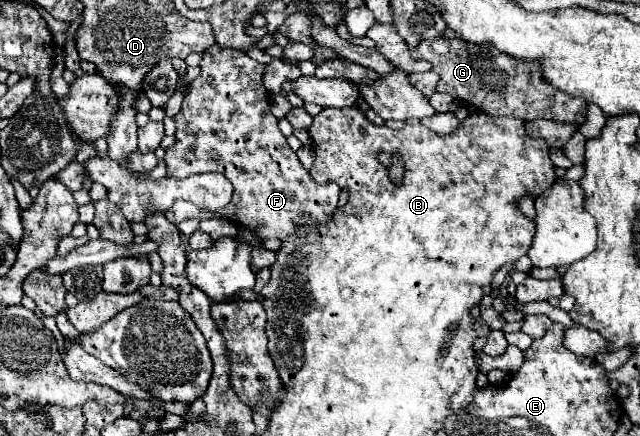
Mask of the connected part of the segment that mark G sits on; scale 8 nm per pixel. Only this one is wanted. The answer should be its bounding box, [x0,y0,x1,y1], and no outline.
[411,38,587,122]

